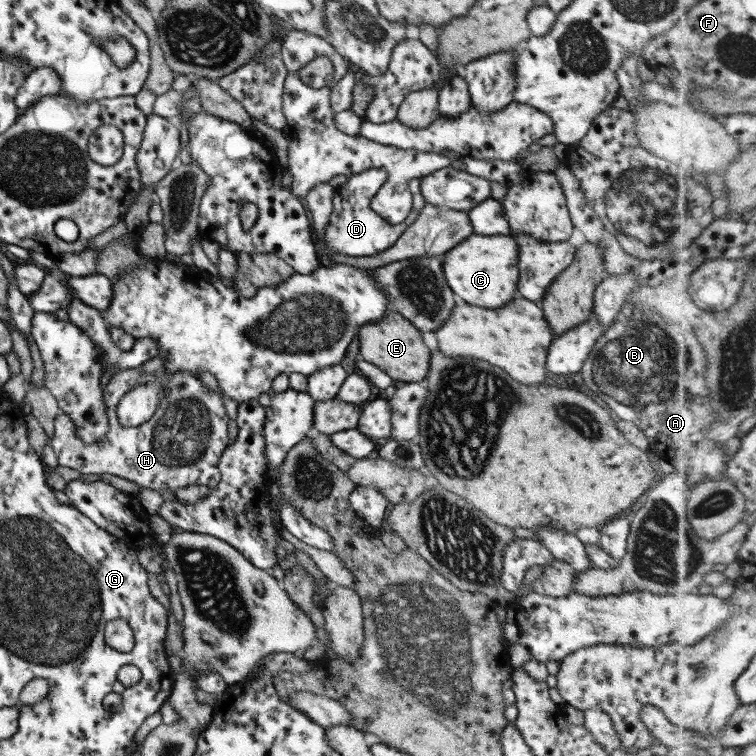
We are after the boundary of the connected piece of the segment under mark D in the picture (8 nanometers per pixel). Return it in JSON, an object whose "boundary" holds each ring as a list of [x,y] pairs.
{"boundary":[[[367,168],[363,172],[347,176],[347,181],[339,185],[332,193],[332,211],[329,223],[325,225],[324,247],[330,251],[340,252],[345,256],[362,257],[373,256],[387,250],[397,237],[408,228],[426,205],[419,192],[419,178],[410,181],[410,196],[412,207],[409,215],[400,224],[389,224],[373,213],[370,207],[372,196],[380,190],[386,181],[386,172],[382,168]]]}

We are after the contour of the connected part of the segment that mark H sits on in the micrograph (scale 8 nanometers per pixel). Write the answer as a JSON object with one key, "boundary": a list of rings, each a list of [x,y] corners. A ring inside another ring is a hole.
{"boundary":[[[135,367],[117,371],[109,377],[107,384],[102,387],[108,431],[99,442],[84,444],[76,435],[73,421],[65,413],[57,414],[50,443],[58,466],[77,470],[81,475],[119,476],[137,484],[139,488],[149,488],[155,492],[171,490],[175,493],[178,488],[190,484],[210,488],[215,486],[220,479],[217,463],[228,445],[229,418],[225,415],[219,395],[191,373],[180,372],[168,378],[168,393],[162,396],[155,412],[143,424],[124,427],[118,423],[116,406],[119,399],[137,384],[144,384],[158,376],[159,372],[140,375],[140,370]]]}

